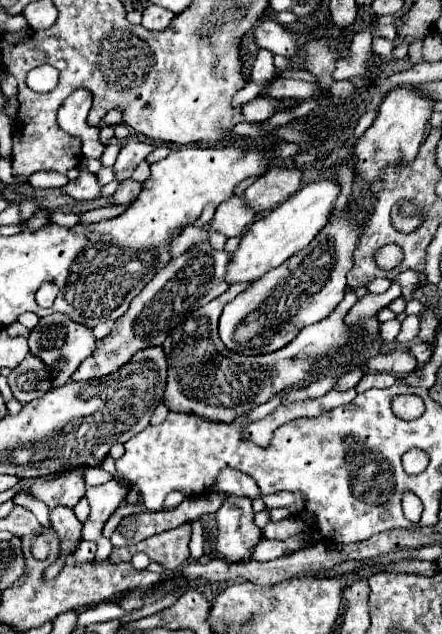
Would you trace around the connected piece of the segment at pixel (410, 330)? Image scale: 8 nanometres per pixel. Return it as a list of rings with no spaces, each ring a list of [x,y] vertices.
[[[406,316],[400,328],[400,334],[396,336],[394,342],[400,342],[400,344],[410,342],[414,336],[418,336],[418,330],[420,330],[420,316]]]

